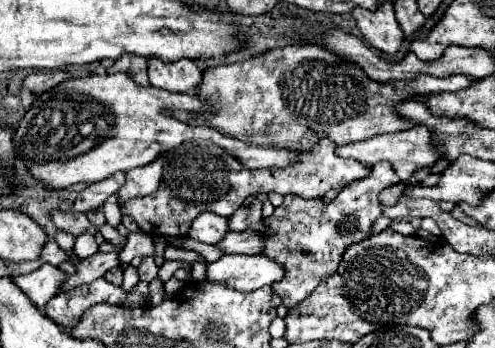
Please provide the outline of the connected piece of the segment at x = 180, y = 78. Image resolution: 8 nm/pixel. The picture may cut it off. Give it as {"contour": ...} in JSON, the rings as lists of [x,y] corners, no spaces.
{"contour":[[[149,58],[149,82],[155,88],[169,92],[193,92],[201,84],[201,70],[193,60],[177,60],[163,64],[157,58]]]}

